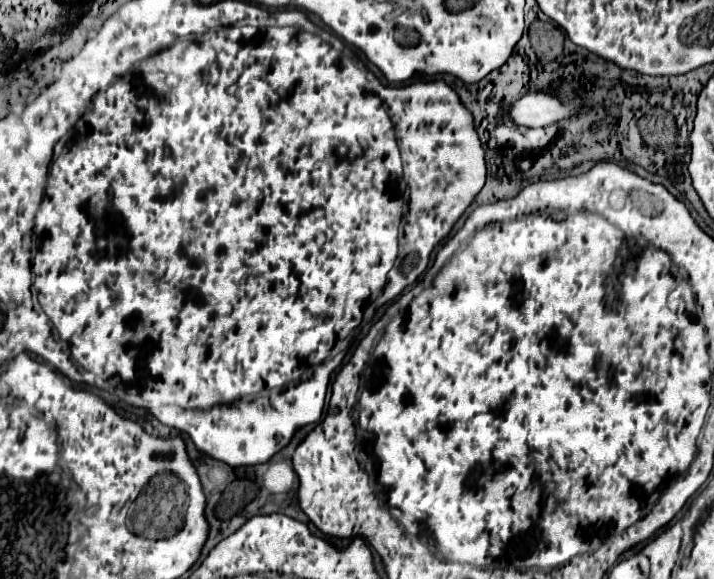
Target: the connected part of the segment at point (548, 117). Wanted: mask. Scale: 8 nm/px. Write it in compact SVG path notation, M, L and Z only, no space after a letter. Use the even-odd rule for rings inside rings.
M537 91L517 99L509 109L509 117L513 119L515 125L545 127L571 117L575 109L577 109L577 101L571 101L569 105L561 105L559 97Z

